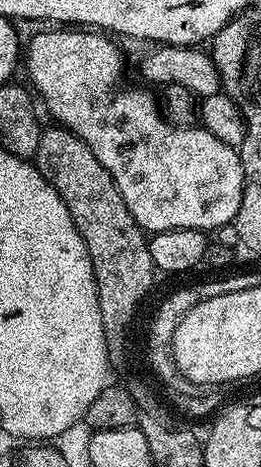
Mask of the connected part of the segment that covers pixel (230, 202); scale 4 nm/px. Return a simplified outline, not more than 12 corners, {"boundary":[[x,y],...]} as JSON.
{"boundary":[[96,29],[27,40],[27,82],[148,233],[233,222],[239,150],[173,127]]}

